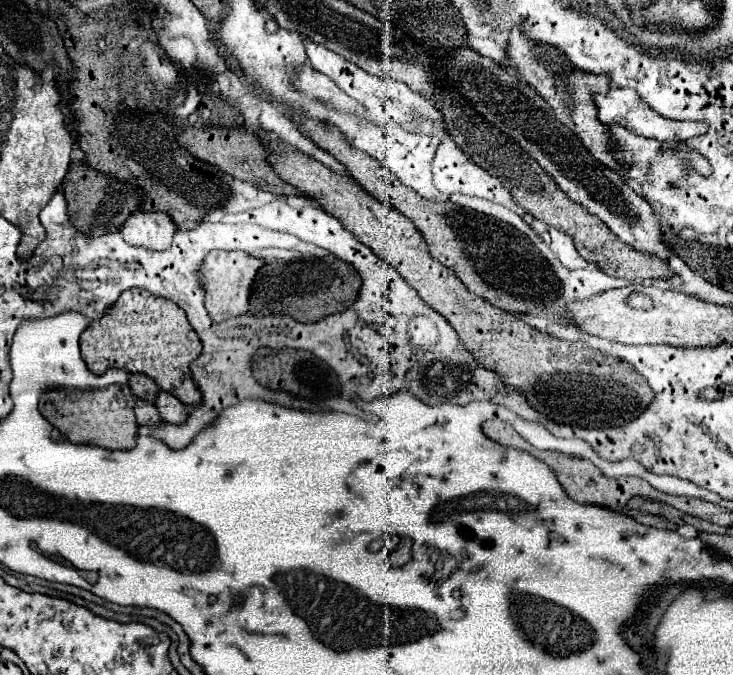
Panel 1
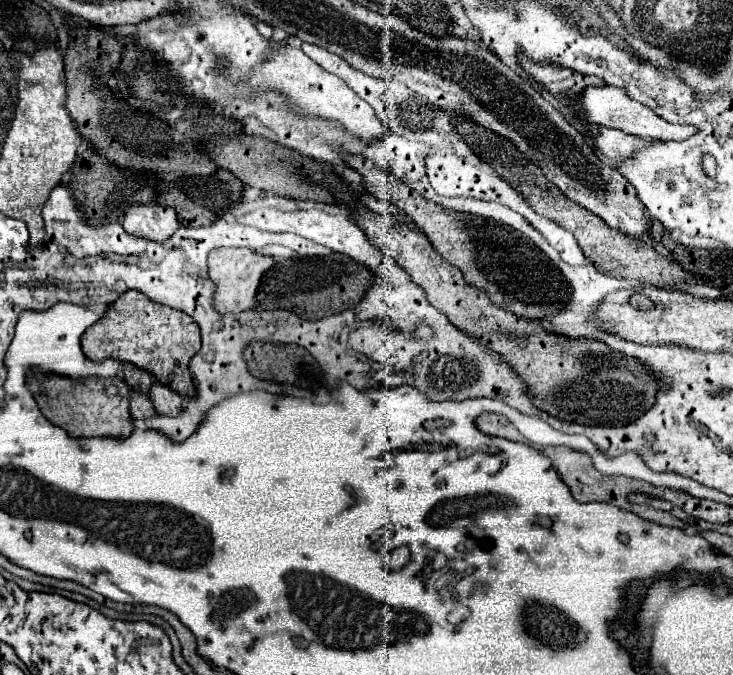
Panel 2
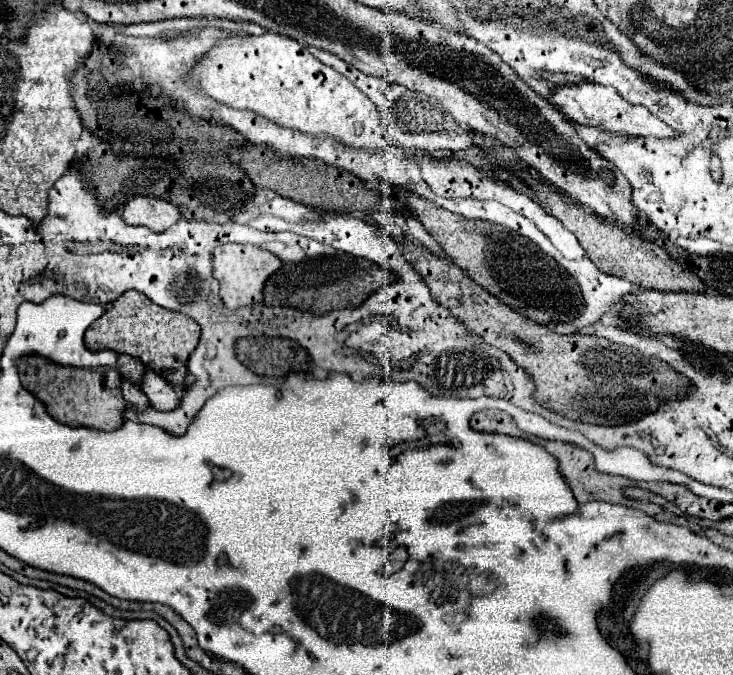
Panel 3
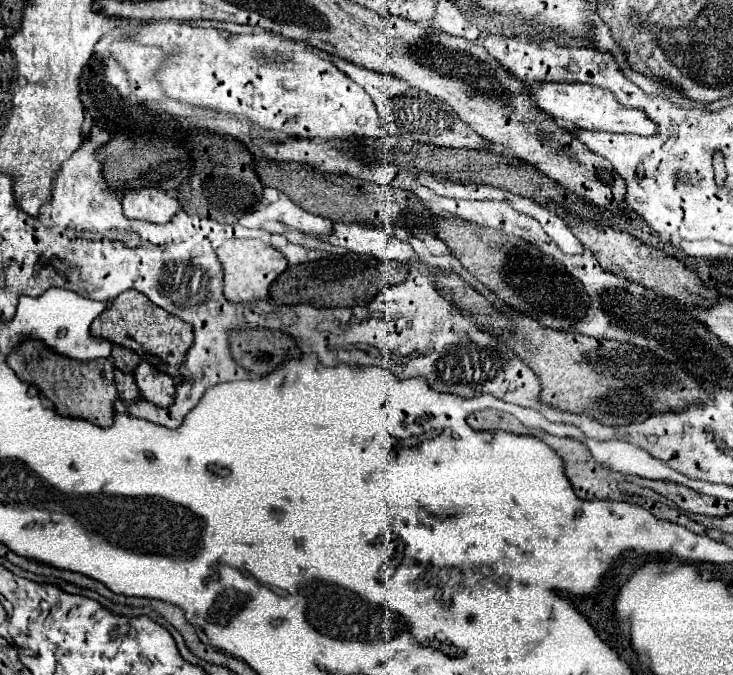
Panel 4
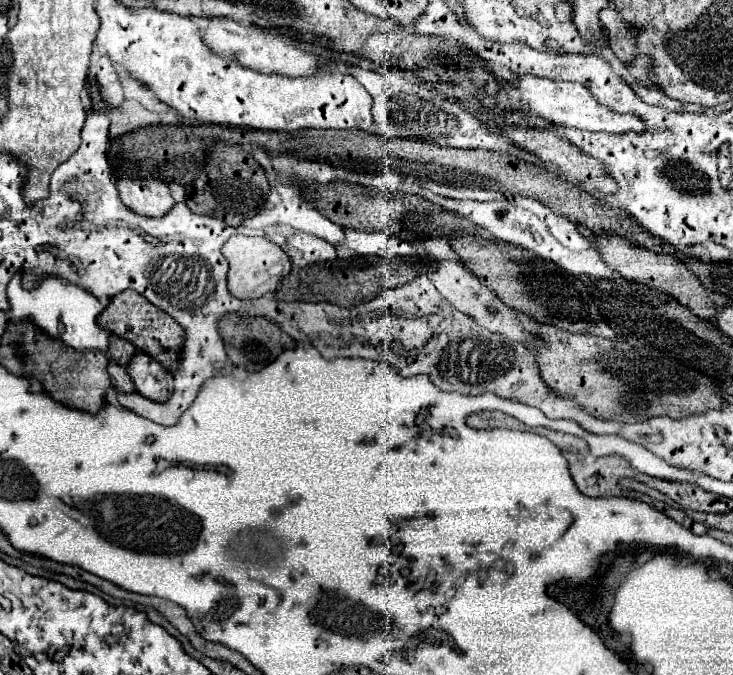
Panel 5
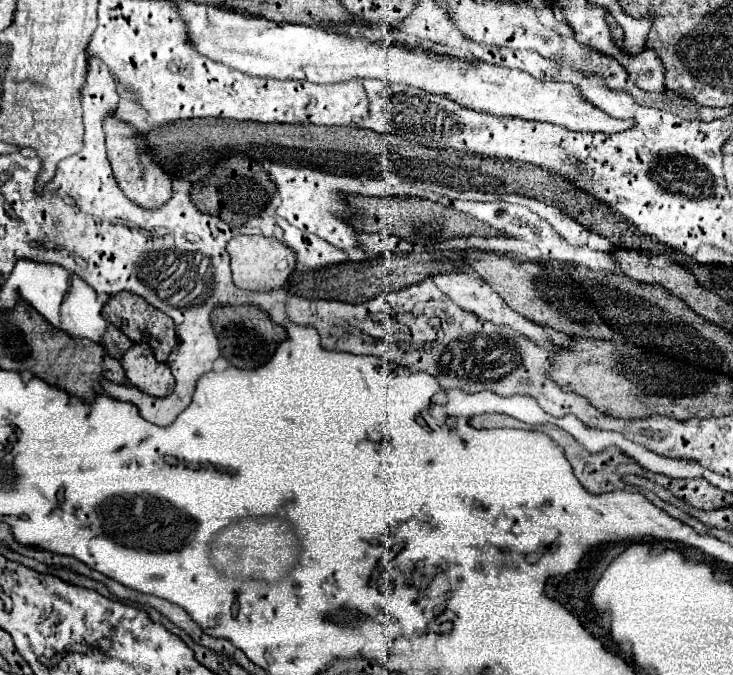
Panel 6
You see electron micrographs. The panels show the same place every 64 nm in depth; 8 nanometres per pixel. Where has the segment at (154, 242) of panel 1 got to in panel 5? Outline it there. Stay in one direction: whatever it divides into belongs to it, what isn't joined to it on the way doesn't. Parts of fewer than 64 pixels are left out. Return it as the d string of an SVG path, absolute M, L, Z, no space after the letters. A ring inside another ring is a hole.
M124 176L116 180L116 188L120 192L122 202L126 208L140 216L150 216L150 218L162 218L172 210L176 204L174 198L170 196L168 184L156 180L156 178L146 178L146 182L140 182L140 178L134 176Z

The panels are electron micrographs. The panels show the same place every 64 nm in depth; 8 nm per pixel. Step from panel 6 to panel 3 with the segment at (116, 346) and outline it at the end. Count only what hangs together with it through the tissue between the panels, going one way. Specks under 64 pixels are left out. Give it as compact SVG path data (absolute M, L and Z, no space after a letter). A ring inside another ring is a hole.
M118 356L118 370L120 370L124 380L130 380L132 384L140 386L142 376L146 372L146 366L140 360L132 358L132 356Z

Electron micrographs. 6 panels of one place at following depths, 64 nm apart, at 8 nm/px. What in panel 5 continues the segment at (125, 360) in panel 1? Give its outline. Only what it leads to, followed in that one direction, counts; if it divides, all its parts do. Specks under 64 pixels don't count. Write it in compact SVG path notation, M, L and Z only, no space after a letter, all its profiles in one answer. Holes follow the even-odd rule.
M124 290L118 296L114 296L110 300L108 308L96 320L98 320L100 328L108 330L114 336L128 340L130 344L136 346L138 352L148 354L150 358L160 362L170 372L174 370L172 368L174 362L180 360L180 352L182 352L182 346L184 346L184 330L180 328L180 324L172 316L168 316L166 312L162 312L154 304L150 304L136 290Z

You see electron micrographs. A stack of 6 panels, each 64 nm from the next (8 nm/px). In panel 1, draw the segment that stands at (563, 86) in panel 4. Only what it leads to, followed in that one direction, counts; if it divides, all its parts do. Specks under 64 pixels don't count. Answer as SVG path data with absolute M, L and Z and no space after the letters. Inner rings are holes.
M612 88L608 94L594 96L594 102L596 102L596 108L598 108L598 120L602 124L606 124L606 126L618 124L618 126L630 128L636 134L646 136L646 138L656 138L656 140L662 140L662 142L686 142L690 138L696 138L696 136L702 136L702 134L708 132L706 122L692 122L692 120L678 122L678 120L668 120L668 118L660 116L644 100L640 100L638 92L632 90L632 88Z

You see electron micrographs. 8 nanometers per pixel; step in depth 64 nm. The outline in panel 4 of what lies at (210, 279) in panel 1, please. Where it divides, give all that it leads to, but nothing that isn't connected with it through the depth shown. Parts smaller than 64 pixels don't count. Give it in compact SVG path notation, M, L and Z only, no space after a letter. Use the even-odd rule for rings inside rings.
M226 240L218 250L216 256L222 264L224 272L224 296L232 302L254 302L262 300L268 294L270 284L278 274L286 270L286 258L274 250L272 246L260 242L260 240Z

